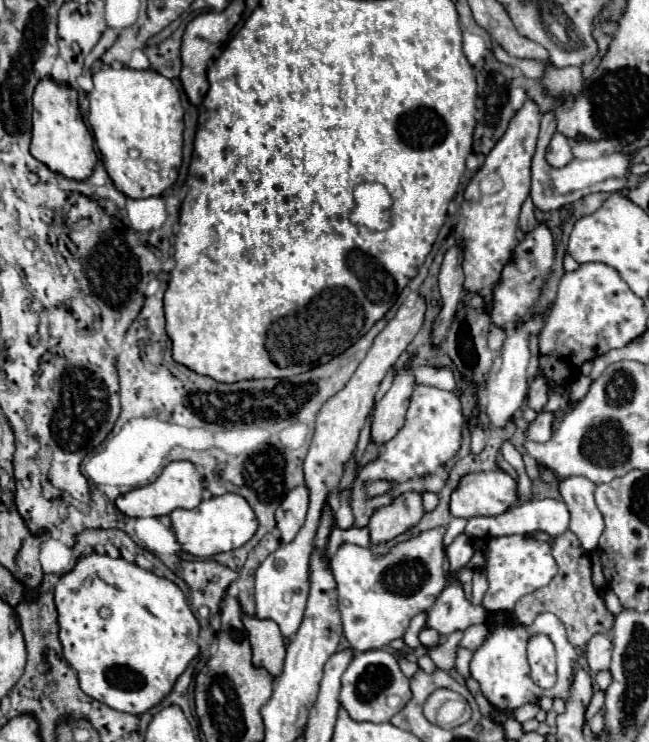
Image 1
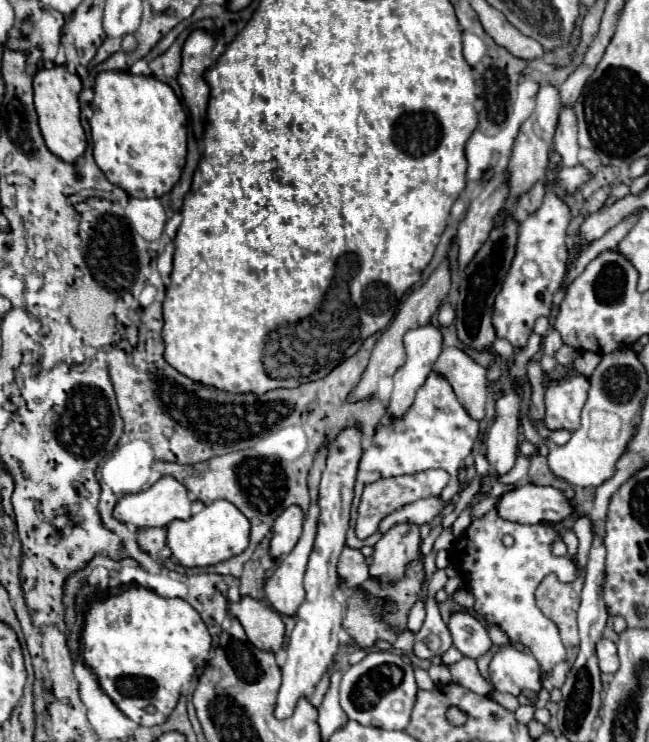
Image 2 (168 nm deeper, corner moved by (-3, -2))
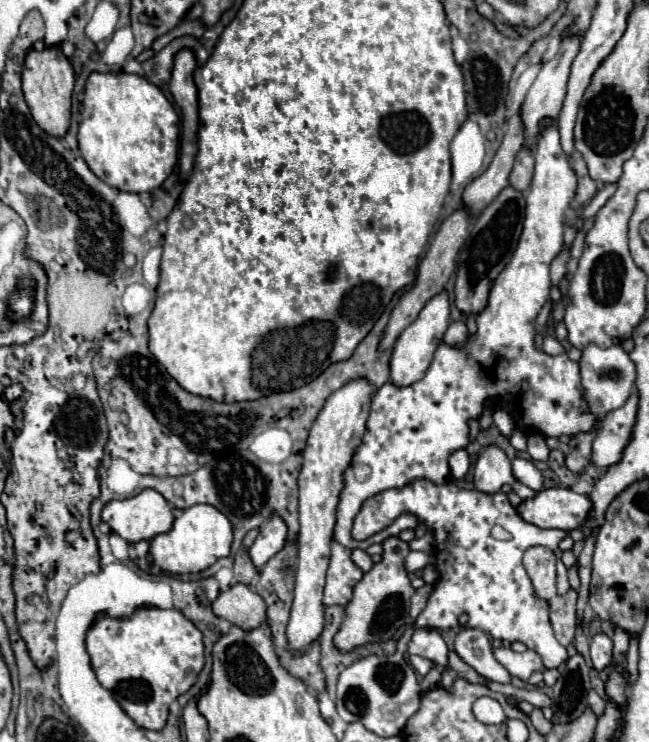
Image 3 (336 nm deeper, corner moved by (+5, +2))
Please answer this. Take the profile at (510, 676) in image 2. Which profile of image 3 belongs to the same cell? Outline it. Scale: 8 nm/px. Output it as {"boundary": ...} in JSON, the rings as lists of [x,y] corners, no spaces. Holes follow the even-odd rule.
{"boundary":[[[496,648],[494,656],[512,676],[520,678],[522,682],[526,682],[534,670],[544,668],[540,656],[534,650],[526,650],[522,654],[518,654],[518,652],[510,650],[510,648]]]}

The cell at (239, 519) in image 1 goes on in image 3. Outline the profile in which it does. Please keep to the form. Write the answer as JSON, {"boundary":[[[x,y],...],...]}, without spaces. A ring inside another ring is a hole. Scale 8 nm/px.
{"boundary":[[[196,504],[182,510],[168,534],[158,534],[150,542],[150,554],[154,564],[170,574],[198,574],[212,566],[218,558],[230,554],[232,544],[232,524],[228,518],[210,504]]]}

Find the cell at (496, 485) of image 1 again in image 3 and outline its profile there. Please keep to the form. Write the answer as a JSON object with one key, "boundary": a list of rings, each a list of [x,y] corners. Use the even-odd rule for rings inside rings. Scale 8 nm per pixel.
{"boundary":[[[548,488],[538,492],[532,500],[518,506],[518,514],[540,528],[558,528],[570,532],[580,528],[592,512],[592,500],[570,488]]]}

